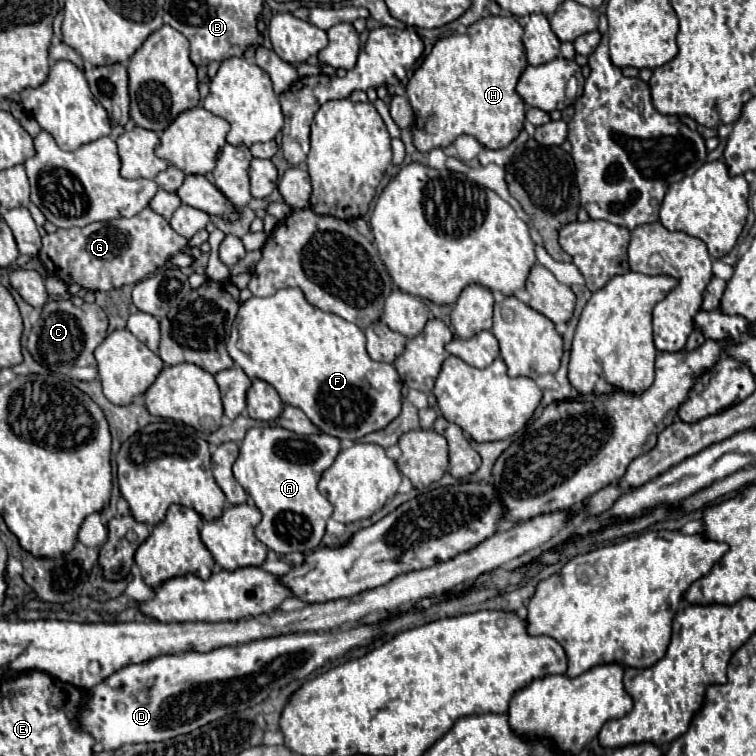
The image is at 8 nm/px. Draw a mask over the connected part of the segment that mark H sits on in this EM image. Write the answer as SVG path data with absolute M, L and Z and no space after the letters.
M490 15L470 25L468 31L462 35L454 33L436 41L430 55L414 71L406 87L406 96L414 111L412 143L420 153L428 153L436 147L444 149L462 133L476 137L488 149L502 149L518 137L526 115L526 103L516 93L516 83L522 71L528 67L522 35L524 29L520 27L516 17Z

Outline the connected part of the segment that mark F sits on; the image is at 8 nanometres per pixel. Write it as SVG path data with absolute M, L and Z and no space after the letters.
M280 289L272 297L250 297L244 301L234 319L226 349L248 377L270 383L286 405L302 409L316 427L342 441L354 441L384 429L400 413L402 383L394 365L372 361L366 353L366 337L362 329L334 313L310 305L300 289Z

